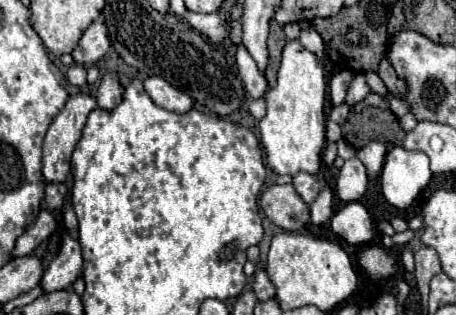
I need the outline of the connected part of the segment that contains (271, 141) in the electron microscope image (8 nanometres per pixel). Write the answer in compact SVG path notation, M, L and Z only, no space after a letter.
M289 41L283 49L277 85L265 93L267 115L259 121L261 147L269 169L277 175L295 177L299 171L317 175L325 149L325 69L319 59L301 47L299 41Z

